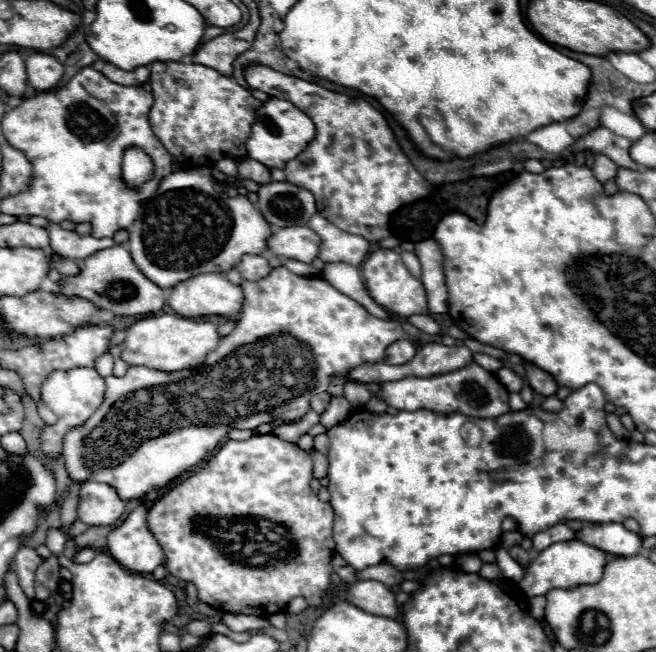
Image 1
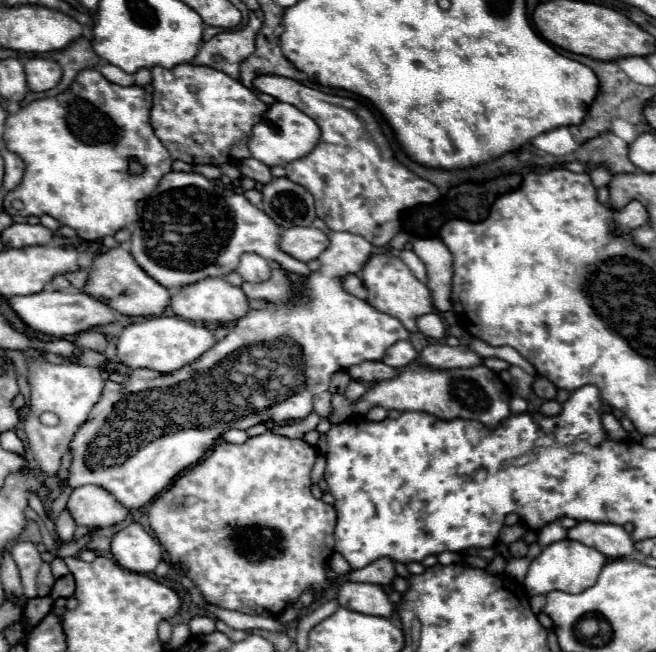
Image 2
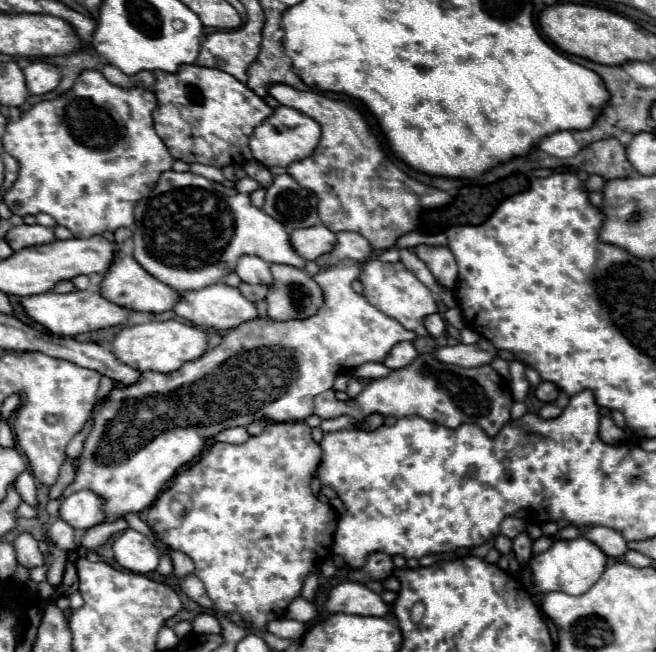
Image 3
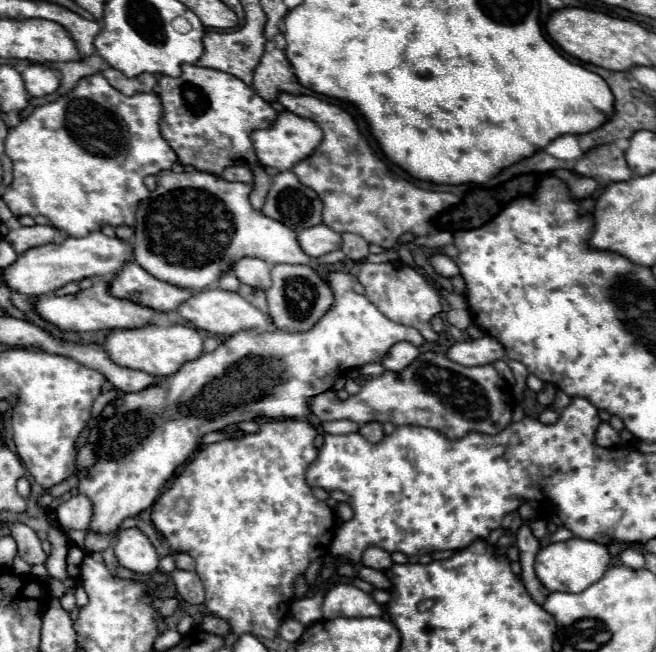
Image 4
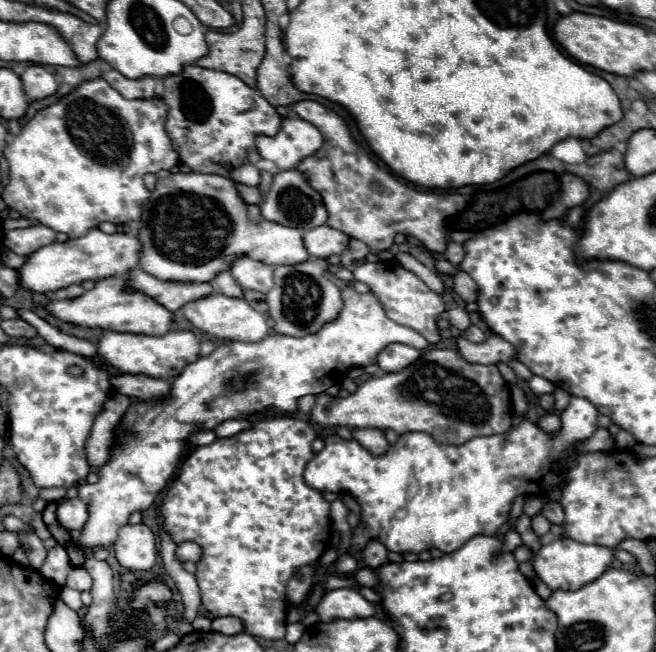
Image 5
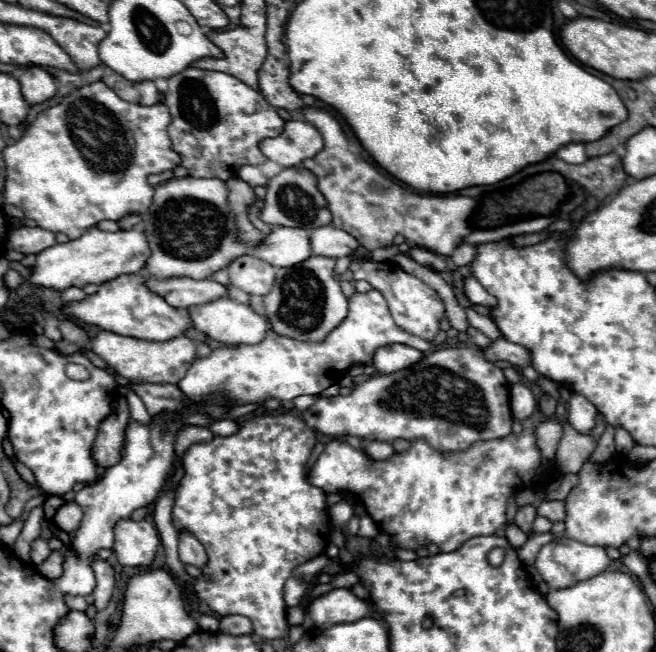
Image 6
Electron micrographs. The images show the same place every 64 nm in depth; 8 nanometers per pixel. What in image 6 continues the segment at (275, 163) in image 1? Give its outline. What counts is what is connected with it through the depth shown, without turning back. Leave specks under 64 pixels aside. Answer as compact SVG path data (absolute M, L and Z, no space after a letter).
M304 120L286 122L286 128L280 136L260 142L260 150L266 158L274 160L282 168L300 166L304 160L314 158L324 148L320 132Z

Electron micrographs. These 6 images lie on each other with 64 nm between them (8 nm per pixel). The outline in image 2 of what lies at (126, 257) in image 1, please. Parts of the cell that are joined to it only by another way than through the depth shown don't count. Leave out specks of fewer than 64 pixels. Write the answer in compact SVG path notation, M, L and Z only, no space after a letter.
M124 248L106 250L94 258L90 266L90 278L88 278L88 284L84 286L84 292L102 300L116 312L128 314L128 316L158 316L170 304L170 290L158 284L154 278L150 278L136 264L132 254Z

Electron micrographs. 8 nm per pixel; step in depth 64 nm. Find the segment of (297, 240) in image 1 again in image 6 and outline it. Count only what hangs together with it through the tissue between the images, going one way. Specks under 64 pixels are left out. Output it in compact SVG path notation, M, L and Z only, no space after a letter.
M324 226L312 230L312 252L328 258L354 256L360 250L360 242L344 230Z

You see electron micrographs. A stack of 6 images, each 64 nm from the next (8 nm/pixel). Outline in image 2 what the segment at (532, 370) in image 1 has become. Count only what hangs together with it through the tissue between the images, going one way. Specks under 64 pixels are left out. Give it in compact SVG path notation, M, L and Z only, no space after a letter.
M536 376L536 380L534 380L534 392L536 392L540 398L544 398L544 400L554 400L558 388L556 388L550 380L544 380L542 376Z

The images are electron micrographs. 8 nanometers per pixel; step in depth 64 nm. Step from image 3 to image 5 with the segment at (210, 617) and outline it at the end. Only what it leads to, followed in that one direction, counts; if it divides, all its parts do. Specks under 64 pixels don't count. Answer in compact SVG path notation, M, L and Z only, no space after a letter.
M234 616L214 618L214 620L212 620L212 630L214 630L214 632L220 632L220 634L234 636L234 634L244 632L244 622L242 622L240 618L234 618Z

